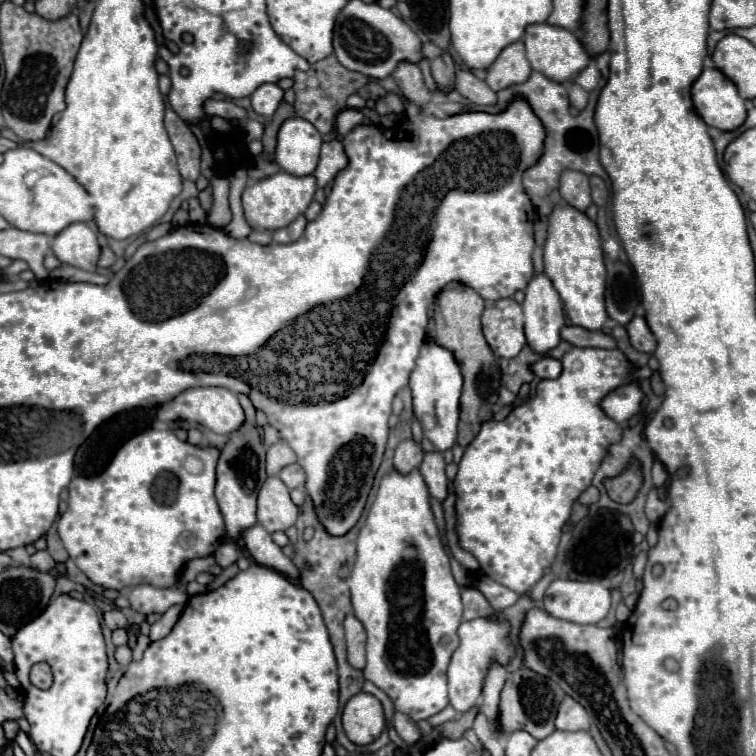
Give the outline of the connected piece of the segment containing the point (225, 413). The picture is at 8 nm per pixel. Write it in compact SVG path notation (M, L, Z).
M187 388L181 394L177 394L173 400L165 402L157 410L157 418L163 422L173 422L173 420L189 420L197 422L217 434L229 434L243 424L243 408L239 406L237 396L227 390L227 388Z

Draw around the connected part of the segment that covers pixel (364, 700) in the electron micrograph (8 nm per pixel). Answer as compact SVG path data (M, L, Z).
M367 692L355 694L343 710L343 728L351 742L369 744L385 728L385 714L381 702Z

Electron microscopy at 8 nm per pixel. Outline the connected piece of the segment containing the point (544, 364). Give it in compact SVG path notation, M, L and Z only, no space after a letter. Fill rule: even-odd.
M541 358L531 368L539 378L555 378L561 372L561 362L555 358Z

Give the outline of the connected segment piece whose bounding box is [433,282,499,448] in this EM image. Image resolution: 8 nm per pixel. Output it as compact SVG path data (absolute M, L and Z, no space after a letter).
M449 282L433 302L433 318L435 318L435 340L437 344L451 348L455 352L455 358L459 362L459 368L463 372L463 400L461 416L459 416L459 436L457 444L463 448L477 436L481 424L491 418L491 406L497 402L497 390L499 390L499 368L497 358L491 352L483 330L481 330L481 312L485 308L485 300L469 286L461 282Z

